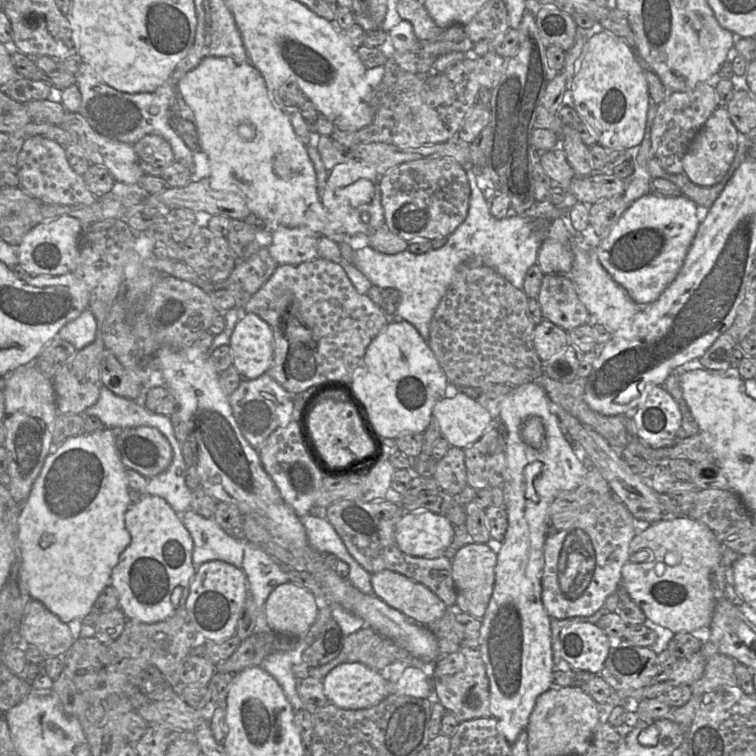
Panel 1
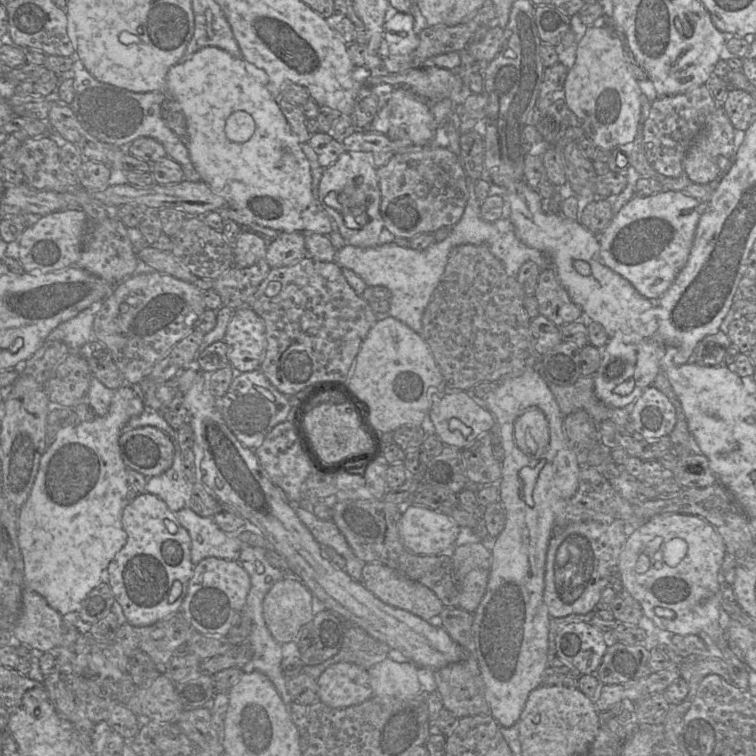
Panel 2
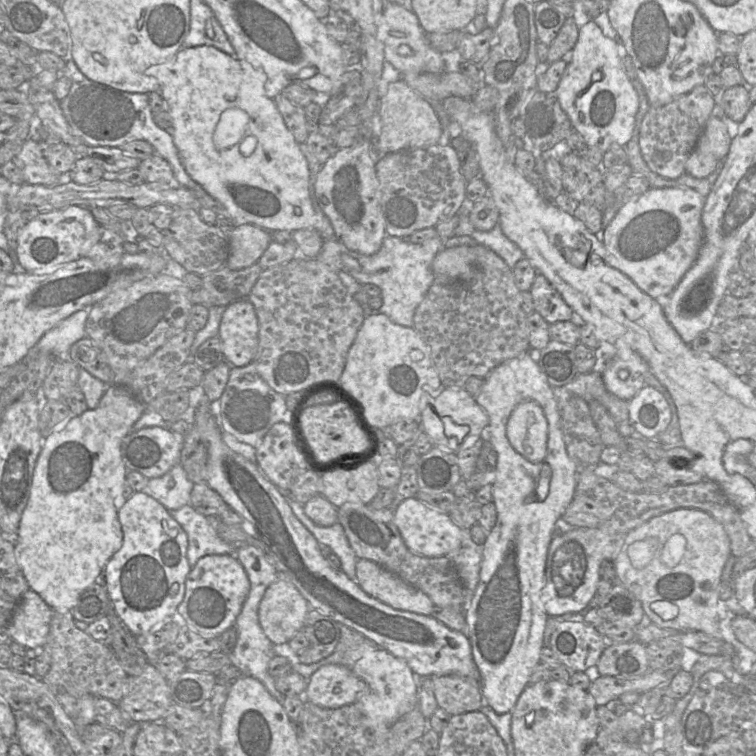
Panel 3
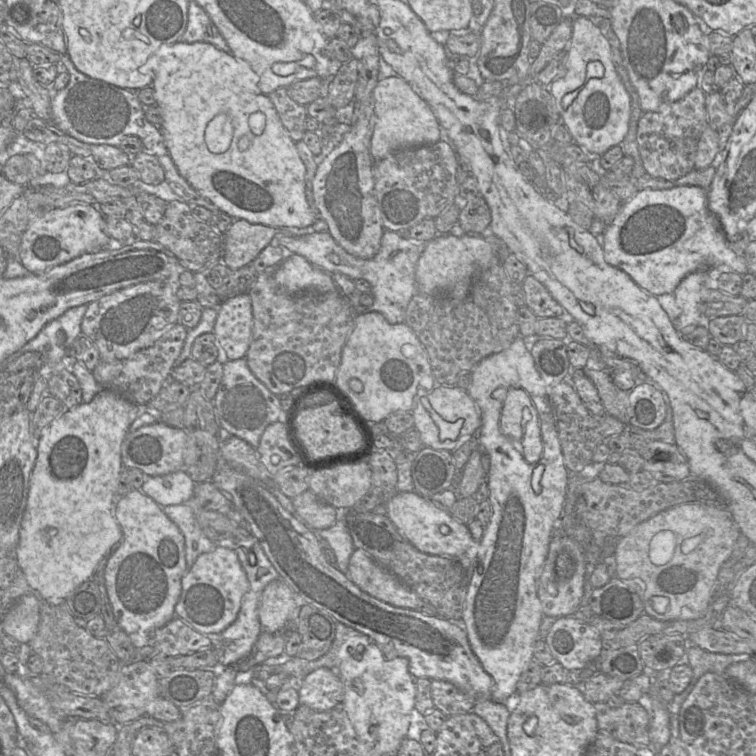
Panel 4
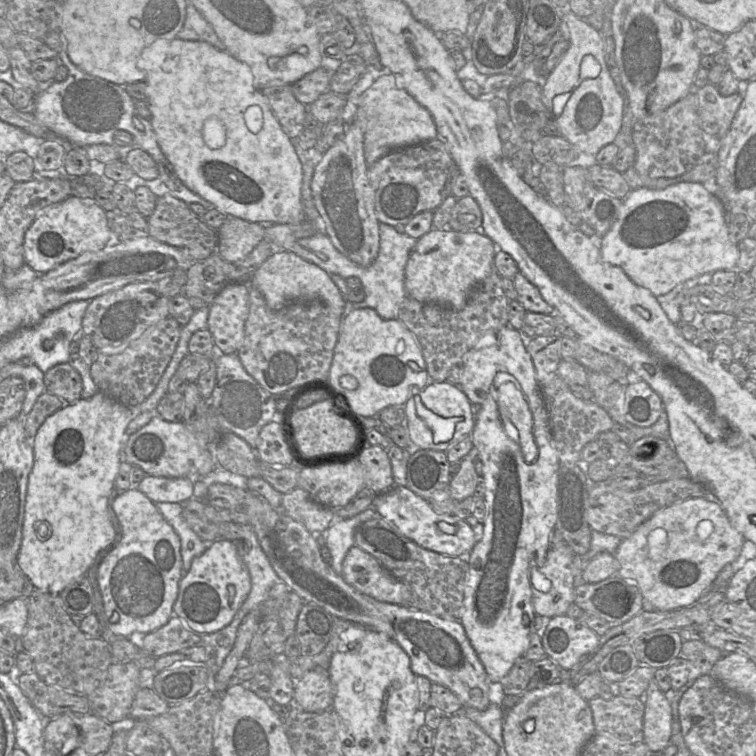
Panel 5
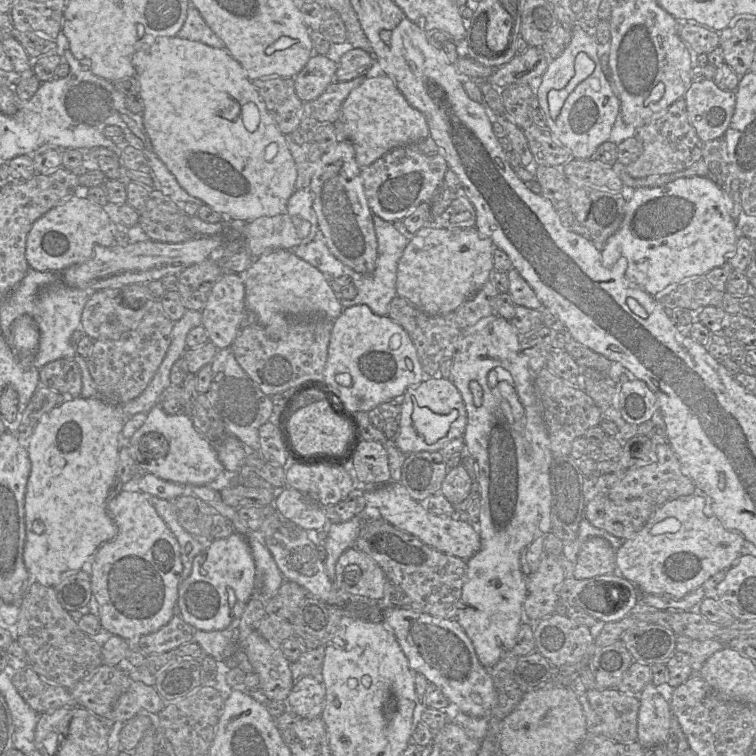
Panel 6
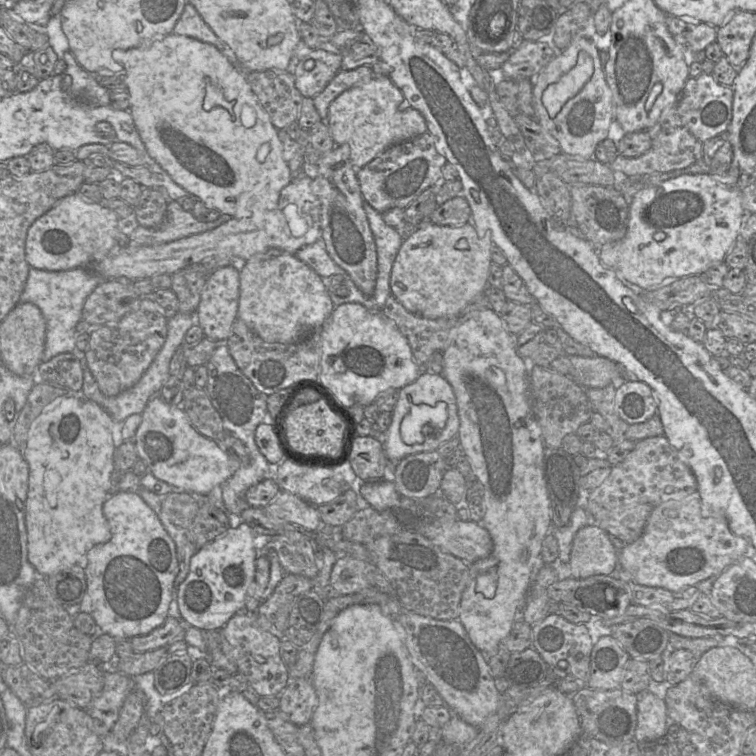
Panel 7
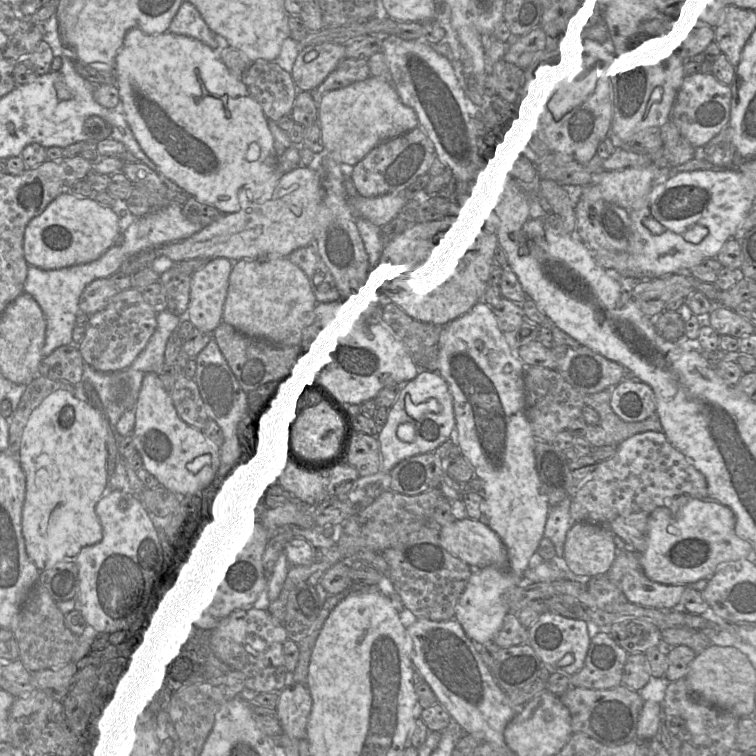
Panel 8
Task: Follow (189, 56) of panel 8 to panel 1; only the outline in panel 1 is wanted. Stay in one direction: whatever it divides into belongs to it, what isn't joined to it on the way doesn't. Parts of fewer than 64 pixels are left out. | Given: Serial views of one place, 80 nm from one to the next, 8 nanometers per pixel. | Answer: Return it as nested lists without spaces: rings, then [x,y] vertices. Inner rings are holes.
[[[208,56],[178,82],[177,88],[194,113],[201,148],[211,165],[209,180],[212,189],[241,196],[262,225],[305,226],[336,243],[347,241],[350,236],[319,199],[316,173],[306,145],[297,137],[283,108],[273,100],[259,70],[250,62],[237,64],[230,57]],[[244,122],[250,122],[255,127],[255,136],[251,140],[245,140],[238,134],[238,126]]]

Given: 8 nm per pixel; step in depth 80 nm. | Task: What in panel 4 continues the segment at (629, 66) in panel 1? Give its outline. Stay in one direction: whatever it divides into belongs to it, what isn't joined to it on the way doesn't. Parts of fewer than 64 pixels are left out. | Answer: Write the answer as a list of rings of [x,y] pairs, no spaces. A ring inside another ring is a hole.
[[[573,18],[573,32],[566,61],[566,74],[548,86],[558,113],[580,147],[599,155],[625,138],[631,115],[631,98],[617,74],[609,41],[590,19]]]

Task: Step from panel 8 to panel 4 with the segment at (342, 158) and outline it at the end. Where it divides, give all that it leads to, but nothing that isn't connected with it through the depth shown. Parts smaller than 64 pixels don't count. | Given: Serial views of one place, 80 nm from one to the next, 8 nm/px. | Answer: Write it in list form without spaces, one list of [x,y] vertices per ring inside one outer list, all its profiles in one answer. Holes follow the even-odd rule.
[[[401,77],[380,80],[373,91],[374,128],[370,153],[377,161],[404,148],[434,144],[440,140],[440,124],[430,106]]]

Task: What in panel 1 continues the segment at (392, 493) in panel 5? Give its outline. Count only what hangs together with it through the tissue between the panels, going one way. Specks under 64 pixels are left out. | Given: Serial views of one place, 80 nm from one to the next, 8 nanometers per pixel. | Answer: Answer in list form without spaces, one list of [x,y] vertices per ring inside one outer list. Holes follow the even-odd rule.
[[[429,510],[404,512],[394,538],[399,549],[410,556],[436,558],[444,554],[454,536],[454,526],[443,514]]]

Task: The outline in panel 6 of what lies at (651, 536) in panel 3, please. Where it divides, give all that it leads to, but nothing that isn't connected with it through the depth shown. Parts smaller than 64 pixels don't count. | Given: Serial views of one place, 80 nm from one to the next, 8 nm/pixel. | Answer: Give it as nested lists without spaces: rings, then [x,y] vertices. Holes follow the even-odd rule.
[[[700,494],[684,496],[664,503],[654,511],[654,513],[639,532],[637,532],[631,538],[623,541],[624,542],[621,547],[615,551],[618,573],[634,584],[640,593],[669,596],[673,598],[683,597],[691,590],[701,586],[706,580],[708,580],[717,572],[723,569],[728,569],[738,560],[741,555],[743,555],[744,546],[744,538],[739,534],[729,531],[717,517],[712,516],[711,508],[707,505],[706,499]]]

